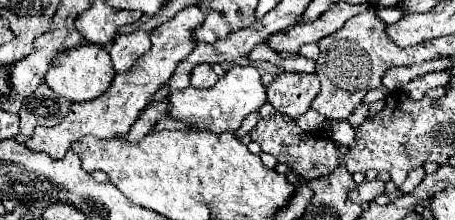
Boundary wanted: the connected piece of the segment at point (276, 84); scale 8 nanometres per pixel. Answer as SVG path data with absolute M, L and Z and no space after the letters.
M279 74L267 88L267 102L281 114L297 118L311 108L319 92L315 74Z

